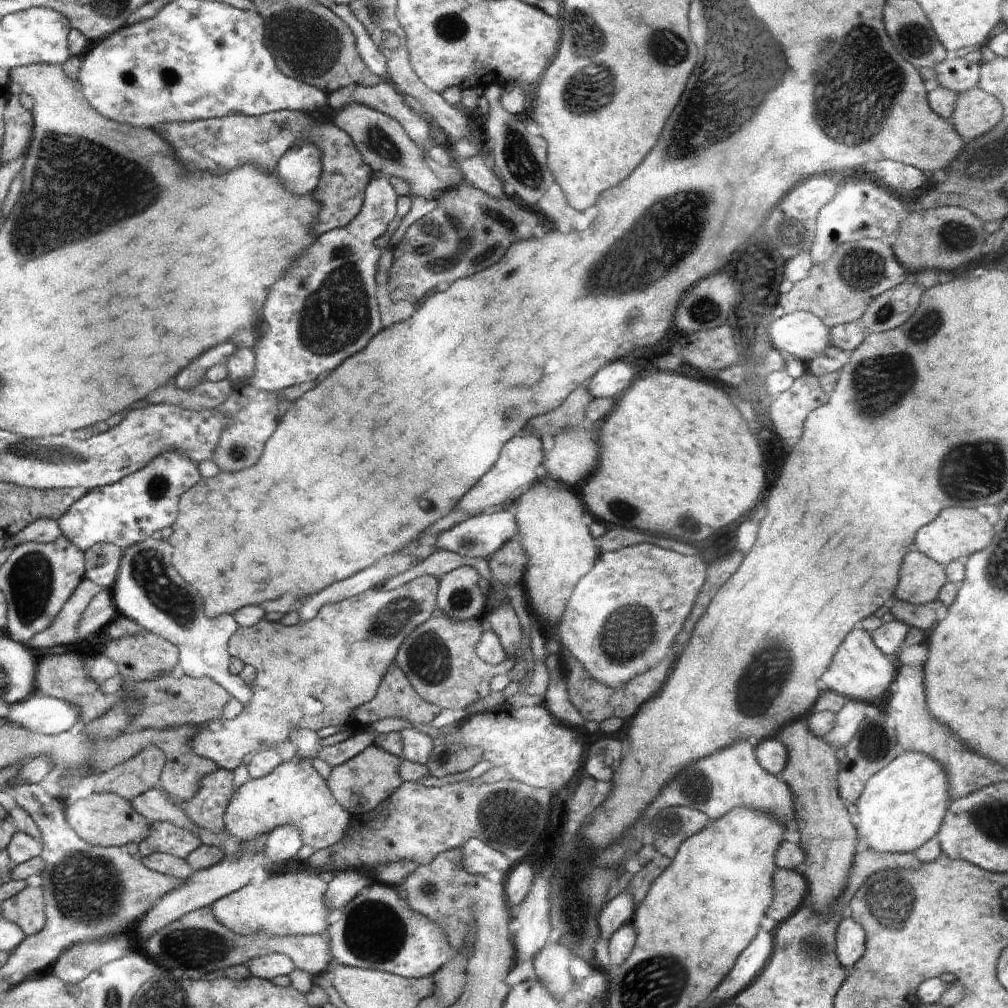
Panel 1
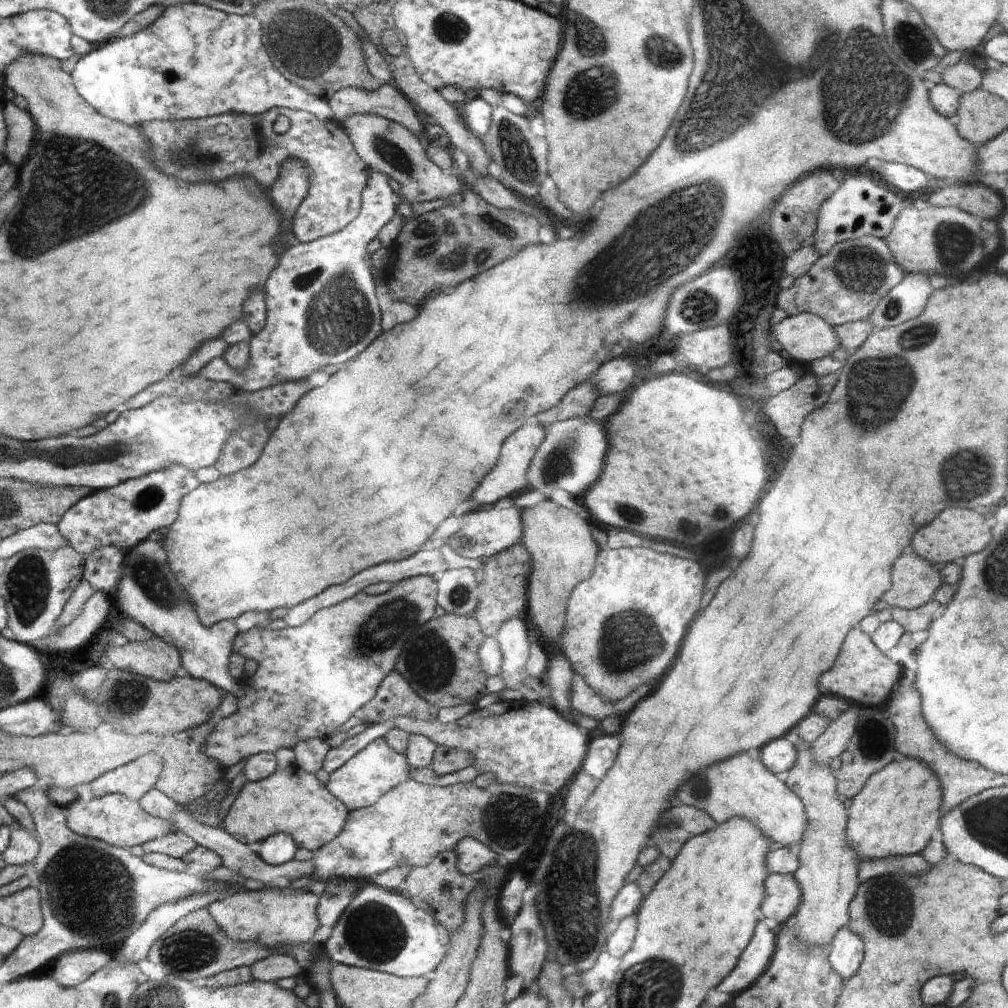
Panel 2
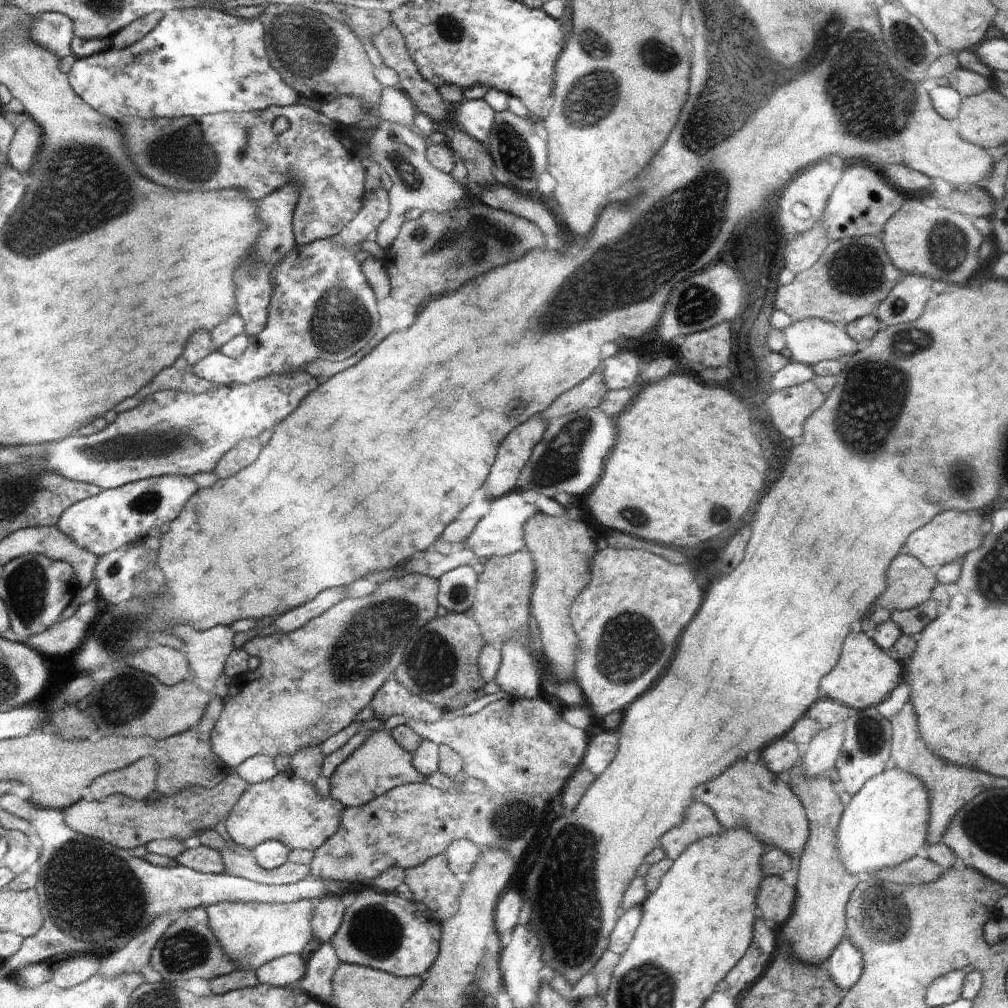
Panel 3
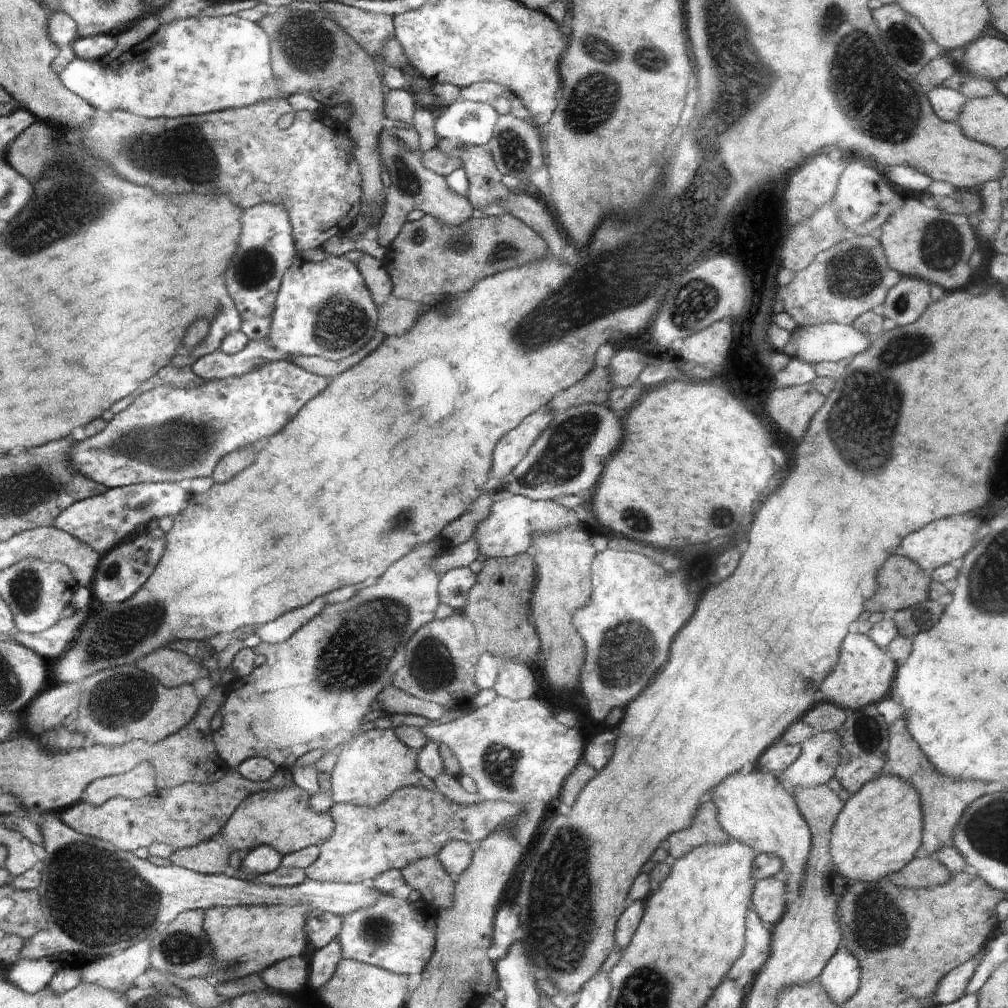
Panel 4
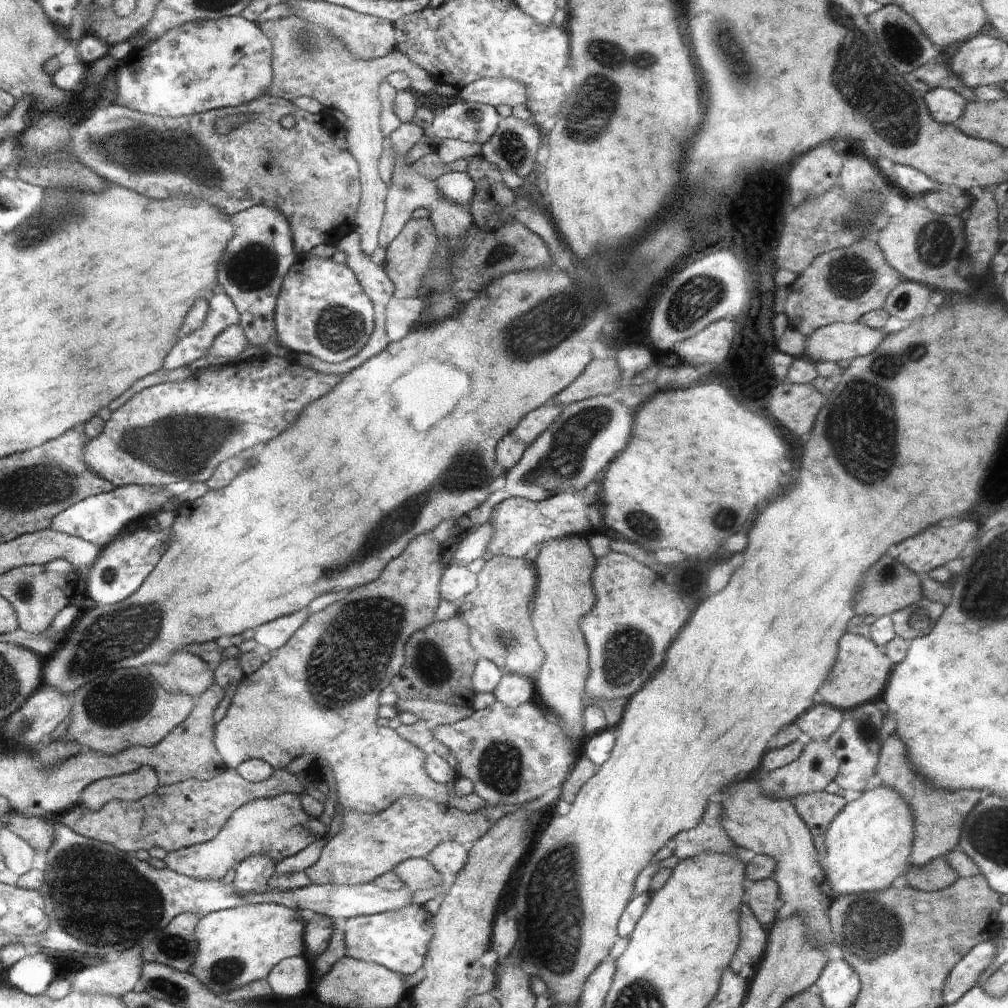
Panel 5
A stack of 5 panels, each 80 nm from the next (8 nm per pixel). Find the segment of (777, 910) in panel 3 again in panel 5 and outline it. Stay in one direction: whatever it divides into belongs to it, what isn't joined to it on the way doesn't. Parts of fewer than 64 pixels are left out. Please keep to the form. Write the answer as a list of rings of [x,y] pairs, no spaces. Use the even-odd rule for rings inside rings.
[[[772,876],[758,880],[748,890],[748,906],[756,914],[760,924],[770,924],[774,920],[774,902],[779,898],[779,888]]]

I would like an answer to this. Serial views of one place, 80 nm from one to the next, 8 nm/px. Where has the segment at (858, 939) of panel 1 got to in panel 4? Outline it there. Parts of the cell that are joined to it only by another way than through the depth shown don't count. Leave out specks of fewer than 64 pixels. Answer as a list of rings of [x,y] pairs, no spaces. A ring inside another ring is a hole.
[[[842,945],[826,963],[824,972],[819,974],[818,978],[826,986],[826,990],[832,992],[832,998],[836,1002],[844,1002],[858,990],[860,980],[858,960],[850,952],[846,952]]]

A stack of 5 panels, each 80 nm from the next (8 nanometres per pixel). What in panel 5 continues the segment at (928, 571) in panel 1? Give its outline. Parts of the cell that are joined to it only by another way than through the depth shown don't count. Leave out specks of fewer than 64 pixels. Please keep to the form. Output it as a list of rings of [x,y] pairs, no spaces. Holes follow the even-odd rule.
[[[882,556],[862,580],[862,594],[856,600],[856,614],[874,614],[874,616],[891,615],[897,610],[906,608],[923,597],[922,577],[902,566],[898,560],[890,556]]]

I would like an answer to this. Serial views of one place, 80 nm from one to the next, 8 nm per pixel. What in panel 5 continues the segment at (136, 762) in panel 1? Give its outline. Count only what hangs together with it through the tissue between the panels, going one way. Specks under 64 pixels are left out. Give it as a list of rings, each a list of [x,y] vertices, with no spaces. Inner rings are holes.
[[[142,765],[134,774],[114,775],[94,781],[77,797],[79,804],[97,811],[112,800],[137,801],[148,797],[158,788],[158,780],[151,766]]]

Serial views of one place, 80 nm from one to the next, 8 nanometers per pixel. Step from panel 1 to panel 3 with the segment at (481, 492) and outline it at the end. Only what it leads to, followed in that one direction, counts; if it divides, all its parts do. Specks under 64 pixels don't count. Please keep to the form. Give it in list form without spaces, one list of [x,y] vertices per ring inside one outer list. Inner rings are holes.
[[[538,416],[520,424],[504,438],[484,484],[488,498],[500,498],[517,490],[520,471],[526,466],[533,448],[542,440],[547,426],[548,421]]]

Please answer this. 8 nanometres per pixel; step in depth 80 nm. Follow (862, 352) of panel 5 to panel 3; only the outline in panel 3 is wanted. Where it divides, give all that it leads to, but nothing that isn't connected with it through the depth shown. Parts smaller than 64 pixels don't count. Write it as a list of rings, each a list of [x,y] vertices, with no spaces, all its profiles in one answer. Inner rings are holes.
[[[802,318],[782,330],[785,353],[796,362],[813,367],[820,360],[838,360],[854,352],[854,340],[826,320]]]

